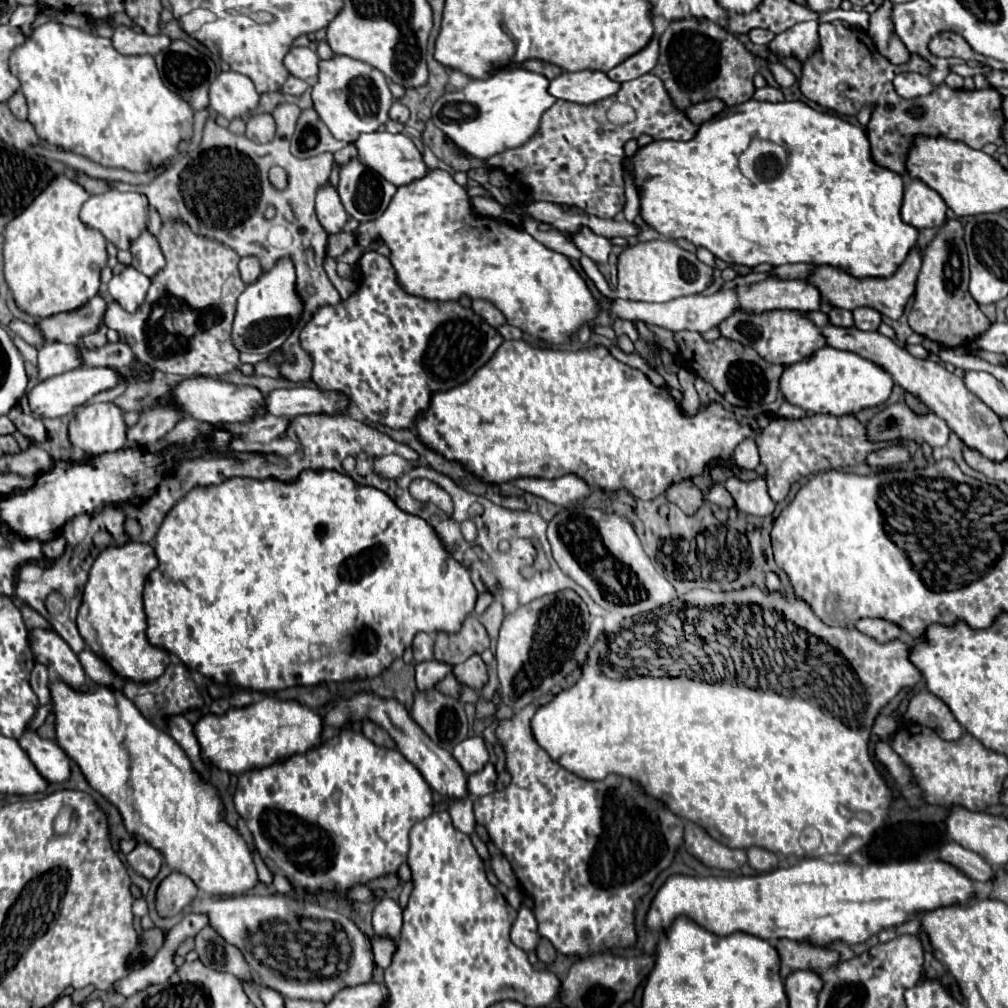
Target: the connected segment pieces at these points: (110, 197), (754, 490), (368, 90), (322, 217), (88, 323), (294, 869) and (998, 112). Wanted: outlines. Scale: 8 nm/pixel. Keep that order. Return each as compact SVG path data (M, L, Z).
M107 190L105 194L91 196L81 208L81 220L87 228L99 230L107 242L115 244L119 250L129 250L131 242L139 238L147 226L147 198L137 192L119 192Z
M727 478L725 488L735 498L739 512L765 518L771 516L775 510L775 502L769 498L763 478L755 478L751 482L741 482L739 478Z
M335 56L333 60L319 62L319 78L313 86L313 104L337 140L355 142L363 132L375 132L389 120L393 96L383 72L365 62L351 60L349 56Z
M327 182L325 186L321 186L317 190L315 202L317 202L317 218L319 218L321 226L329 234L341 232L343 226L345 226L345 222L347 222L347 212L345 212L345 208L341 204L337 188Z
M95 296L87 302L87 308L79 308L79 312L65 312L63 316L51 316L51 320L39 320L37 326L49 340L79 344L83 336L95 334L99 326L103 326L107 304L107 298Z
M341 730L339 736L311 752L239 776L235 808L247 822L267 868L273 874L285 876L295 888L315 894L337 888L347 890L353 884L367 884L383 874L397 872L407 860L409 830L433 812L433 800L421 772L399 750L375 746L361 732Z
M829 22L819 24L819 48L803 62L799 86L803 96L839 114L857 114L865 104L875 104L875 112L867 124L873 160L879 166L899 174L905 174L905 168L897 166L897 158L903 160L907 156L913 134L945 136L949 140L961 140L971 148L983 148L989 142L995 146L1005 146L1003 94L995 88L953 90L947 84L941 84L929 96L919 96L913 100L905 100L893 90L891 82L897 72L923 74L929 70L931 64L917 54L911 54L909 62L895 66L875 50L871 38L865 32Z

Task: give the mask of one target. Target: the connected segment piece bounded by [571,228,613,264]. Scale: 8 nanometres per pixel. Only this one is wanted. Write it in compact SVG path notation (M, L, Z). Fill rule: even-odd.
M583 228L583 230L577 232L577 234L571 234L571 238L573 238L573 242L577 244L577 248L579 248L585 256L589 256L593 262L601 262L601 264L607 262L607 256L609 256L609 252L611 252L611 248L613 248L613 244L611 244L609 238L595 236L595 234L593 234L591 230L587 230L587 228Z

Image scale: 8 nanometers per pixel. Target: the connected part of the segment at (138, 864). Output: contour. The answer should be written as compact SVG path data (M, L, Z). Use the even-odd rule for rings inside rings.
M139 842L137 848L131 854L127 854L127 860L135 872L139 872L141 876L145 876L149 880L159 874L161 864L163 864L161 852L151 848L147 842Z

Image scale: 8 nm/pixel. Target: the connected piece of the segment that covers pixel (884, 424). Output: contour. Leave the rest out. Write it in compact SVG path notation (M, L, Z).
M897 402L873 416L867 424L867 432L875 442L913 438L917 444L927 442L929 446L943 446L947 444L951 430L937 414L929 412L927 416L917 416L905 402Z

